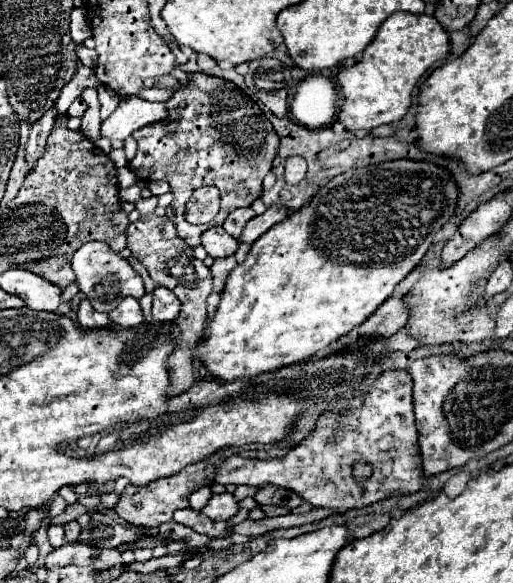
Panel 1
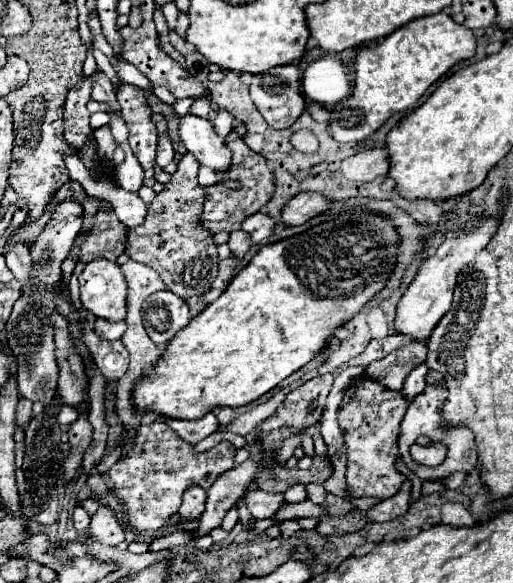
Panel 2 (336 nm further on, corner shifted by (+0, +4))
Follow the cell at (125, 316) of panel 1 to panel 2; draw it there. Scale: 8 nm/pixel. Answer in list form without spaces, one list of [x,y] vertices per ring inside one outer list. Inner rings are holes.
[[[96,319],[94,321],[94,333],[106,341],[116,341],[124,335],[126,331],[126,323],[124,321],[106,321],[106,319]]]

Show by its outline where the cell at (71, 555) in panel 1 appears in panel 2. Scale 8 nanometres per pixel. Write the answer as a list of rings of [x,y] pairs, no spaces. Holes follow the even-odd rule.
[[[102,505],[92,515],[92,523],[90,523],[88,531],[92,533],[94,541],[100,541],[104,545],[118,545],[124,541],[124,527],[108,505]]]

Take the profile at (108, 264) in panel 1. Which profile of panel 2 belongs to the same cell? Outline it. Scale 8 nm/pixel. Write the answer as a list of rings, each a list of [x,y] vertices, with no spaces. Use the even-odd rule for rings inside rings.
[[[94,259],[78,277],[82,305],[96,317],[122,321],[126,315],[126,279],[122,269],[106,259]]]

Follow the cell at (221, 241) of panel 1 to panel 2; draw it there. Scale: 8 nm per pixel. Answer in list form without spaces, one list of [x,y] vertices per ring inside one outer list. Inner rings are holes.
[[[232,231],[228,245],[230,245],[232,255],[242,259],[248,253],[248,249],[252,247],[252,241],[250,241],[250,235],[246,235],[246,231]]]

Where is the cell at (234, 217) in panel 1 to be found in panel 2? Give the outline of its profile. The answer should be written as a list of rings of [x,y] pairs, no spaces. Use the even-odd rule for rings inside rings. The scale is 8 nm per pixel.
[[[254,213],[242,223],[242,229],[250,233],[252,243],[260,243],[262,239],[270,237],[274,233],[274,227],[276,227],[276,221],[264,213]]]

